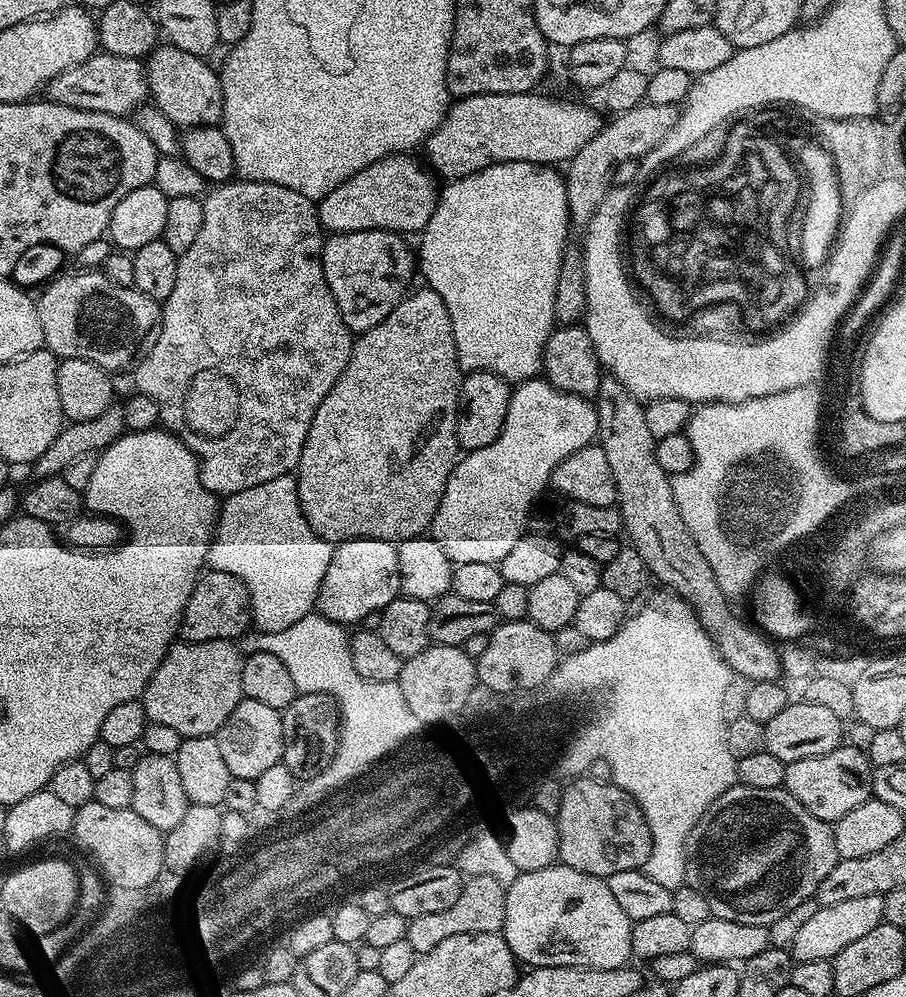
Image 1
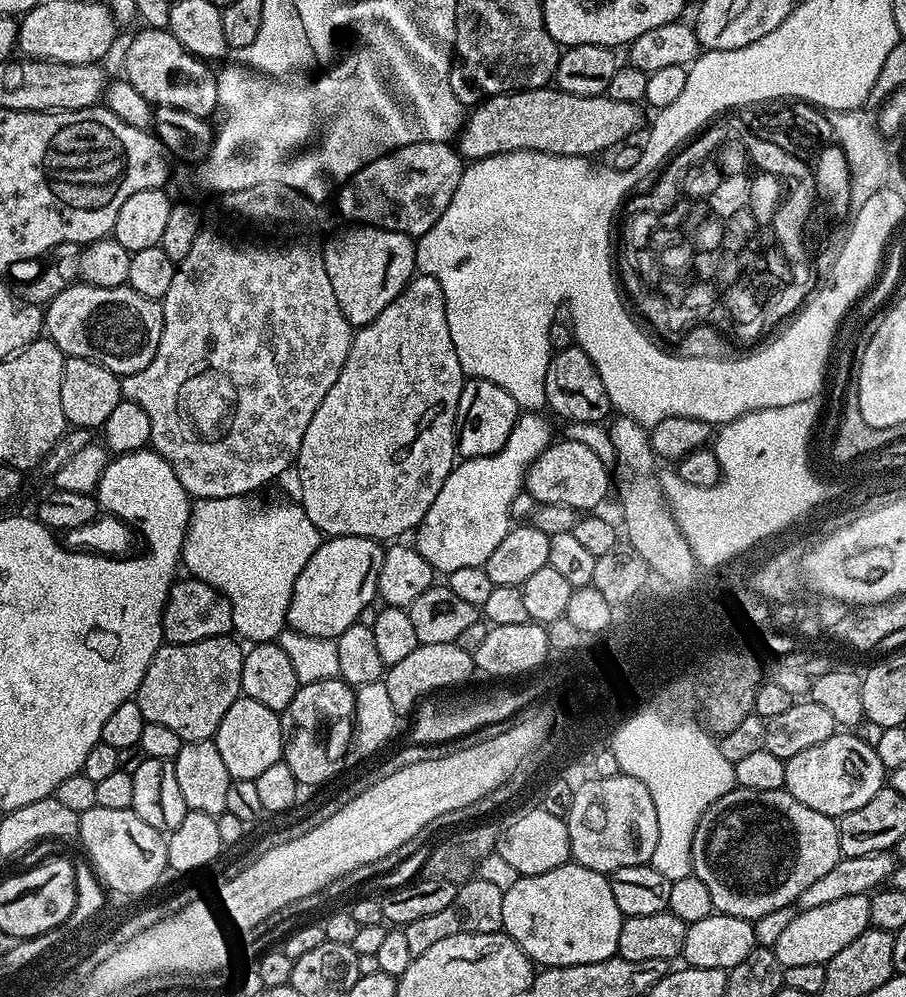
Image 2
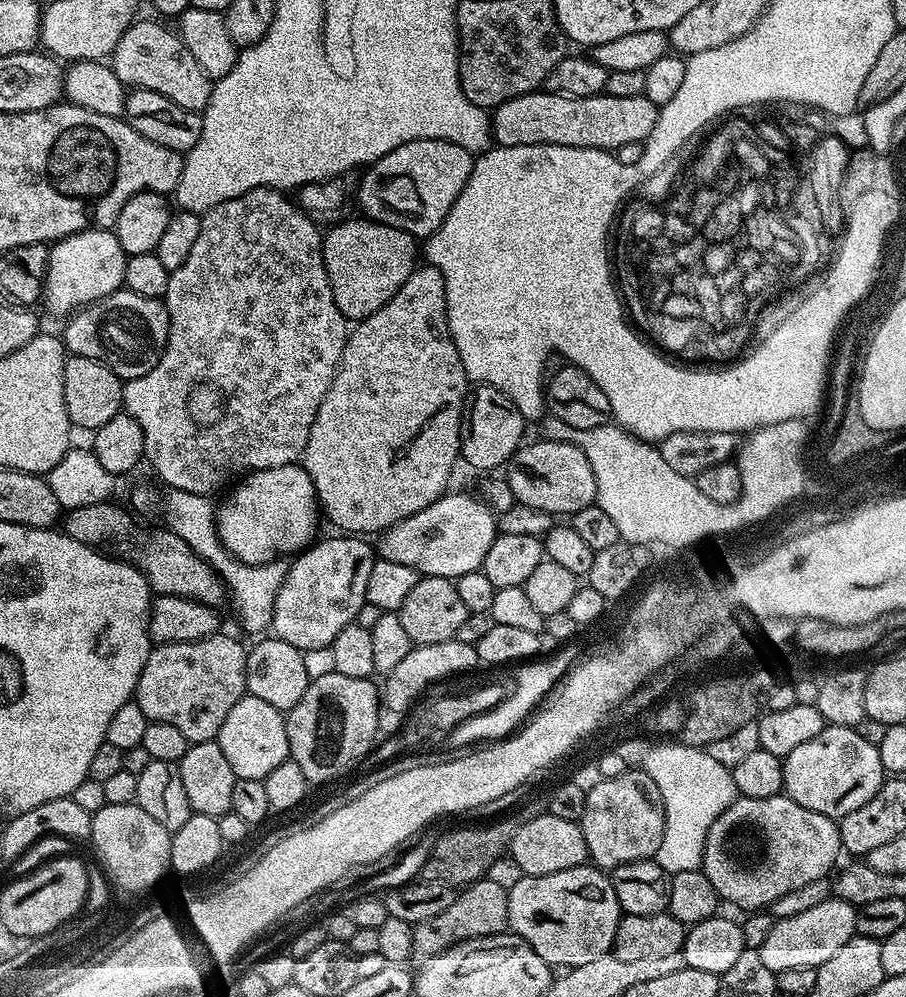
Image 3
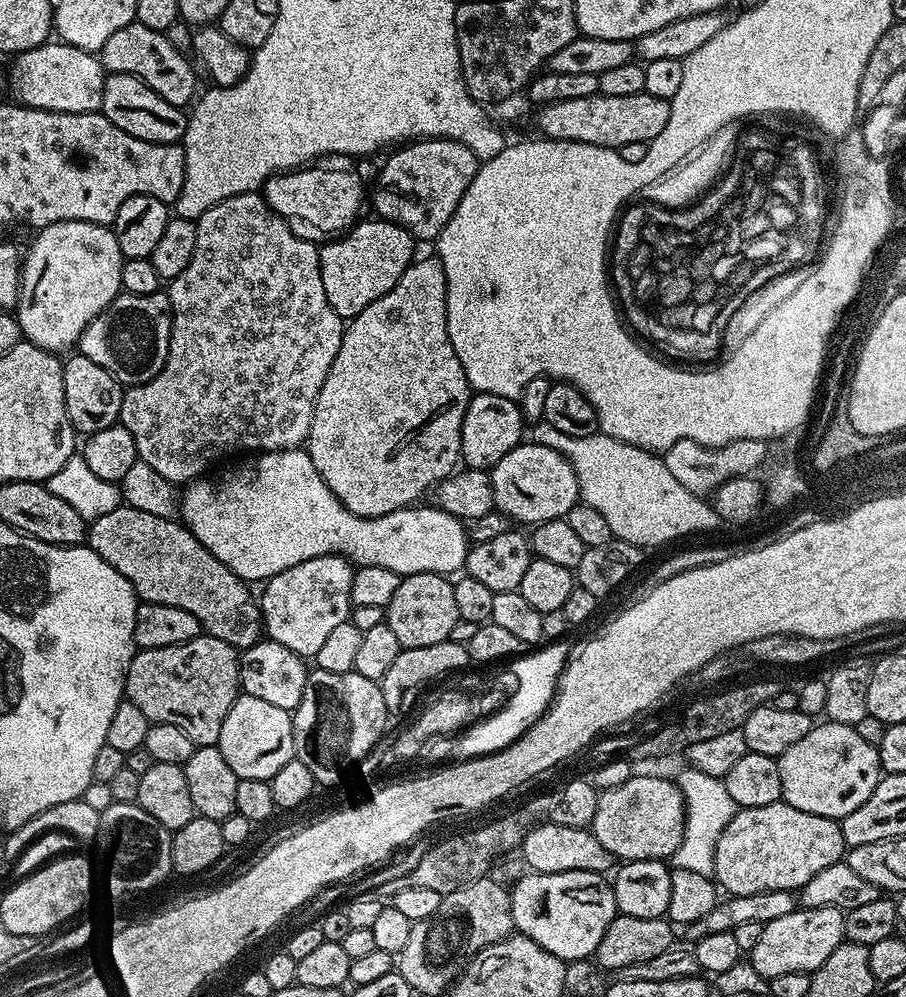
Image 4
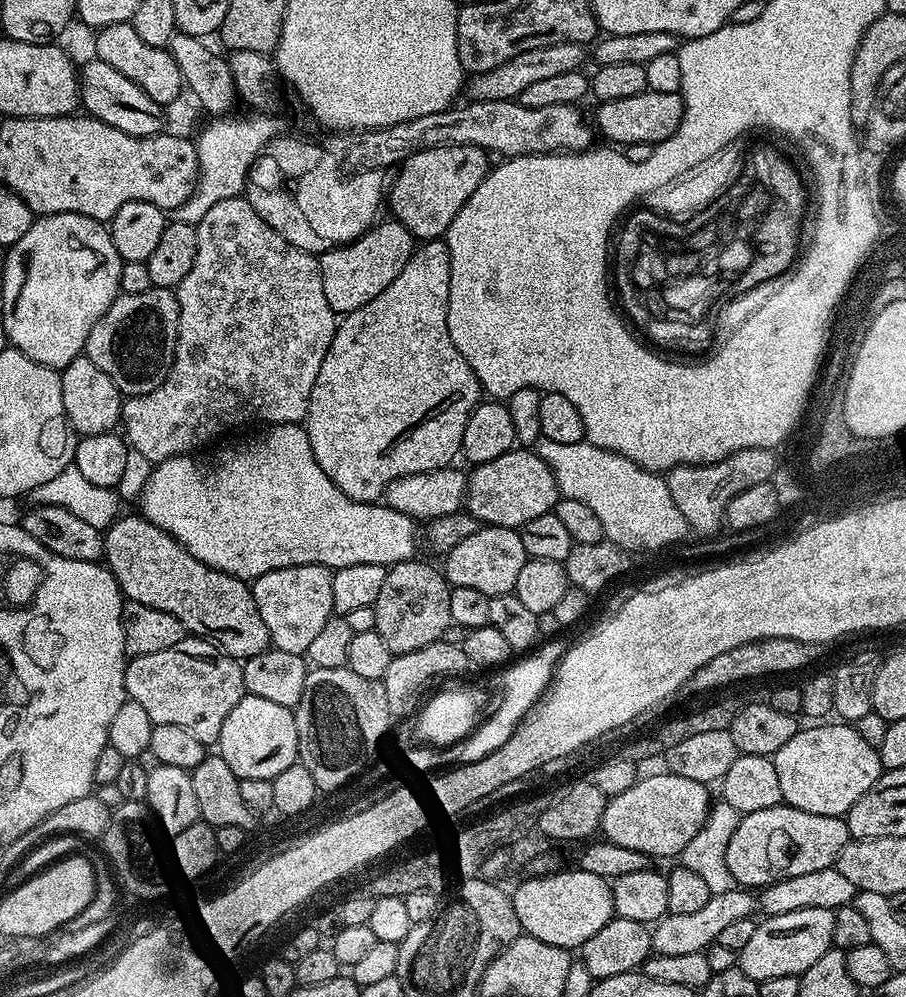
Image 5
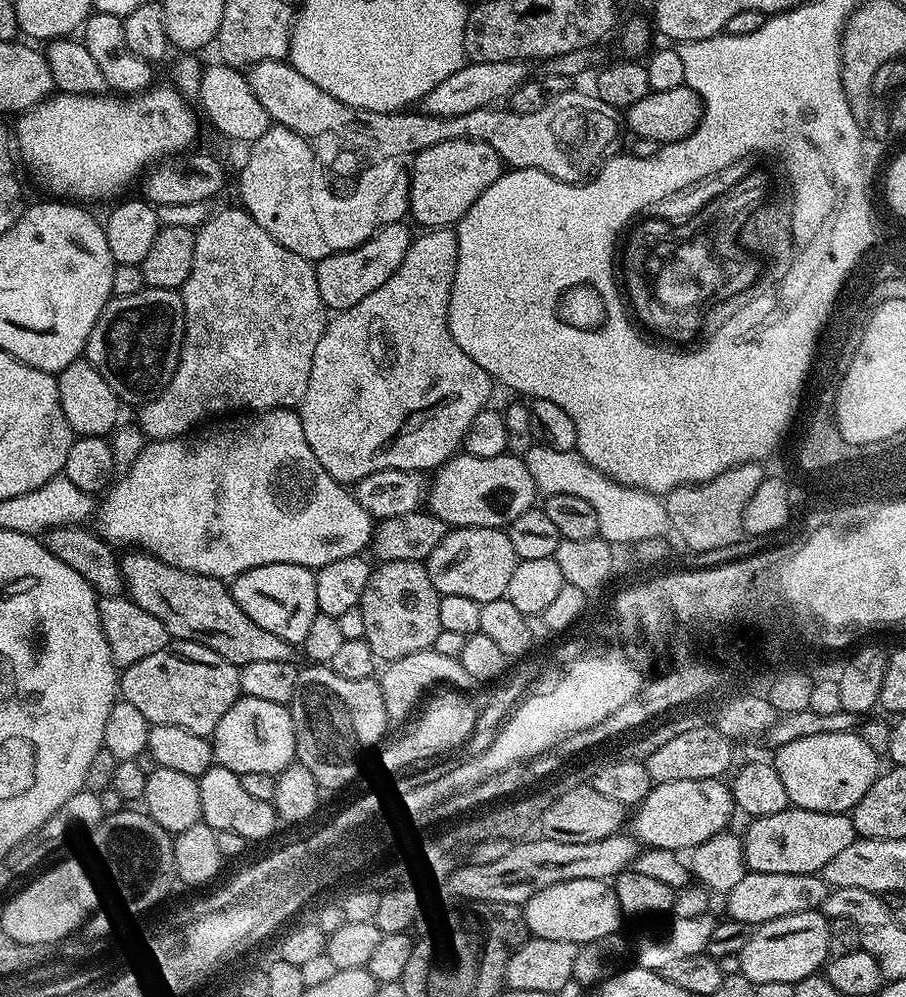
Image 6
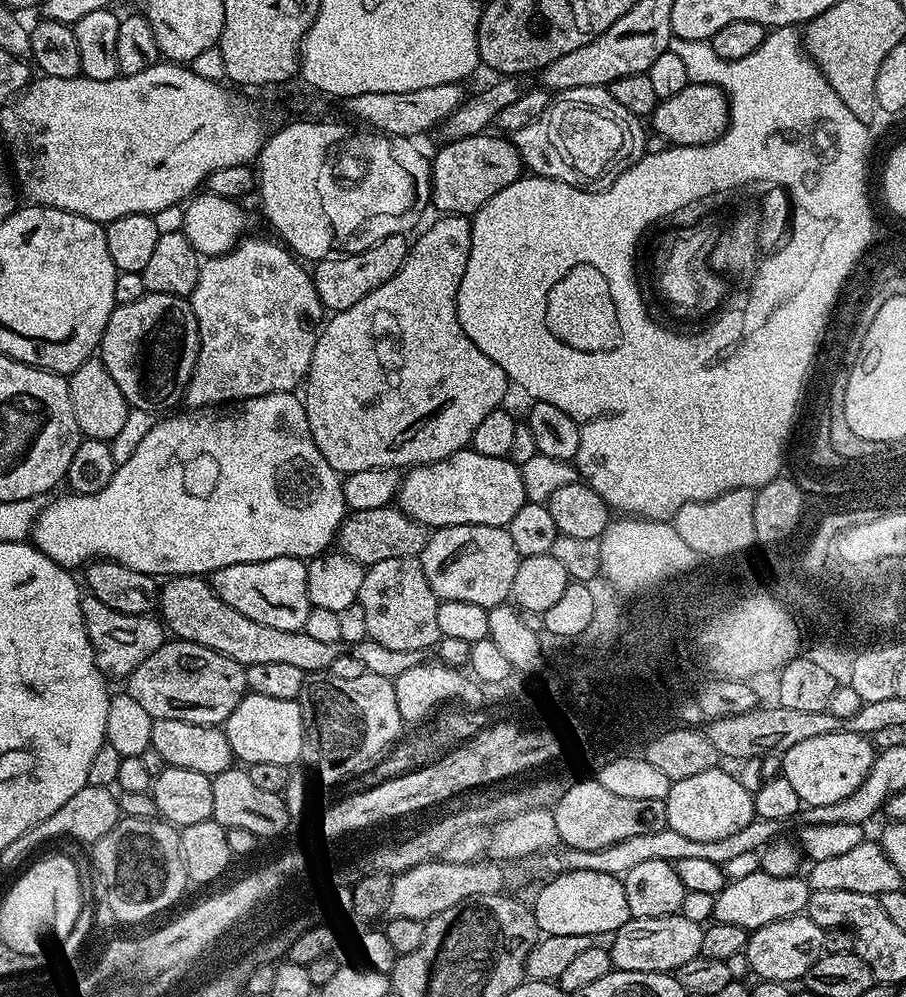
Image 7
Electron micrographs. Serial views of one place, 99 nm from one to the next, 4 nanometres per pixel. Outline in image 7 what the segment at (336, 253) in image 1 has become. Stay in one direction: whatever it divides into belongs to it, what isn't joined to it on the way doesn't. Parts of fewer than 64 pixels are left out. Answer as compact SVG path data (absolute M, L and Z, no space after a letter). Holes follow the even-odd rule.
M395 235L378 241L364 252L350 254L333 254L327 259L315 261L311 269L312 281L318 290L318 298L329 313L335 314L354 306L366 294L382 286L404 264L408 256L410 240L407 235Z

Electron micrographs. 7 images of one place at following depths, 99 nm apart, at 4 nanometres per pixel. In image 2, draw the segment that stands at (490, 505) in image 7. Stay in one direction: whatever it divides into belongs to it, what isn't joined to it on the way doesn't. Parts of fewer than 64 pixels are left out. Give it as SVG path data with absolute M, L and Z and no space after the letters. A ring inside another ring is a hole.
M567 438L559 440L549 444L546 451L540 454L528 467L528 473L524 476L524 488L533 497L536 504L559 502L562 506L576 509L577 513L580 514L588 514L599 509L596 507L603 502L608 494L608 474L610 478L610 470L604 466L601 453L590 450L590 446L586 446L582 442L574 442Z

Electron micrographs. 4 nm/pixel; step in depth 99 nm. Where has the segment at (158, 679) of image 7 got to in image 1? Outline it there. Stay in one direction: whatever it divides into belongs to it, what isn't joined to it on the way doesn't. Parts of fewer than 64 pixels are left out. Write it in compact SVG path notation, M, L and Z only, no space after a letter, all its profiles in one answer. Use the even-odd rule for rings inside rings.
M230 640L173 643L144 688L144 713L151 723L171 726L182 738L215 736L244 696L243 665L241 649Z

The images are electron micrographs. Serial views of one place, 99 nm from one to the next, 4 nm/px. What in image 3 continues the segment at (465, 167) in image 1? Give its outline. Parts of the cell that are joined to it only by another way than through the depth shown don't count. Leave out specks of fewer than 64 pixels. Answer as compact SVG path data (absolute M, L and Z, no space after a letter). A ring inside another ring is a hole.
M527 92L498 105L490 116L492 139L501 148L523 144L557 144L575 148L615 150L628 142L628 98L555 96L553 92Z

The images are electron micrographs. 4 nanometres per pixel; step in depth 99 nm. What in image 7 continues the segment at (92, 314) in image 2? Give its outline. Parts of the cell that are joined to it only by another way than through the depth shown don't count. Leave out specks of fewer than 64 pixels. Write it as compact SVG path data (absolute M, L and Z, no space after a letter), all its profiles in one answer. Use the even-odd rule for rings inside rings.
M145 291L142 298L113 308L98 345L98 359L106 366L110 378L118 382L118 390L122 390L132 408L160 414L163 408L185 395L199 349L198 322L191 303L183 296Z

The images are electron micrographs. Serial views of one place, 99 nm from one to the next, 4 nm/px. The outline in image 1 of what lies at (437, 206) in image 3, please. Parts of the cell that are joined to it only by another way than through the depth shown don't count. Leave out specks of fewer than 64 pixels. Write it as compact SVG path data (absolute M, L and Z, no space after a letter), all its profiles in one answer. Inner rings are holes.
M412 154L387 156L366 166L366 170L358 170L358 174L346 178L346 182L334 186L334 190L330 190L330 194L323 196L316 204L321 229L328 234L375 228L401 234L423 232L436 209L438 180L414 157Z

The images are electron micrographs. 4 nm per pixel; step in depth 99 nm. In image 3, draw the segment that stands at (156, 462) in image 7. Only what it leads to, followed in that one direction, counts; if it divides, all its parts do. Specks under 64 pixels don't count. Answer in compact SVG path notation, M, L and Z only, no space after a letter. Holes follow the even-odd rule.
M299 463L249 472L236 486L216 508L218 538L235 560L241 560L244 564L265 564L288 554L284 552L299 553L317 539L318 505L314 482L310 482L310 474ZM451 492L383 533L379 537L379 559L402 562L402 566L410 566L420 576L441 576L451 581L462 574L481 571L486 550L490 550L498 535L496 516L483 499Z

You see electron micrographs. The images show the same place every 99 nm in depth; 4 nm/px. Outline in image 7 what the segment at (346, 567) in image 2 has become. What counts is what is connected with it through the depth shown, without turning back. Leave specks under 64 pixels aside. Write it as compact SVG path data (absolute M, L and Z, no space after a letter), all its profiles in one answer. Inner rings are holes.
M283 556L282 558L270 558L262 562L250 562L249 564L235 564L219 568L211 573L210 583L212 589L226 602L226 606L234 606L238 614L246 614L254 622L262 622L262 626L274 626L274 630L286 630L287 632L301 631L308 617L308 610L312 607L308 597L306 586L307 563L299 556Z

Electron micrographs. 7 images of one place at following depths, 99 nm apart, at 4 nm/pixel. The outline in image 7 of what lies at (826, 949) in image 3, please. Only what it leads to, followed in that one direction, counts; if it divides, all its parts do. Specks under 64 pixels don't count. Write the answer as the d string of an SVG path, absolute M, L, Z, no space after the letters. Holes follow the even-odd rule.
M806 914L791 916L770 926L755 929L749 935L748 967L761 980L803 981L804 976L826 951L825 929L816 925Z

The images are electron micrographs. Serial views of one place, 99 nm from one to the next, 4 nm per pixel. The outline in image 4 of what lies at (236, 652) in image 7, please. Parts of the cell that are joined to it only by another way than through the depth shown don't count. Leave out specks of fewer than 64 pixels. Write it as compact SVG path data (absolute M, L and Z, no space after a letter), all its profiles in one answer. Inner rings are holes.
M121 506L89 523L86 544L134 586L143 603L190 610L207 635L222 638L222 642L237 650L261 640L260 605L254 592L252 596L248 589L251 587L222 566L179 519Z

